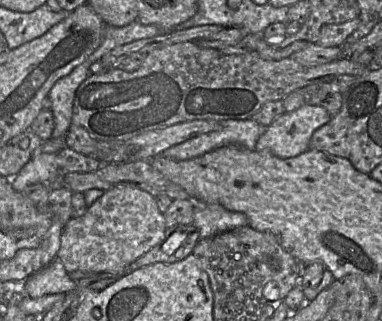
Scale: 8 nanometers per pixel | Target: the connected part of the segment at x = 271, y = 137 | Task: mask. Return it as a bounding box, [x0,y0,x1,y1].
[255,105,331,158]

